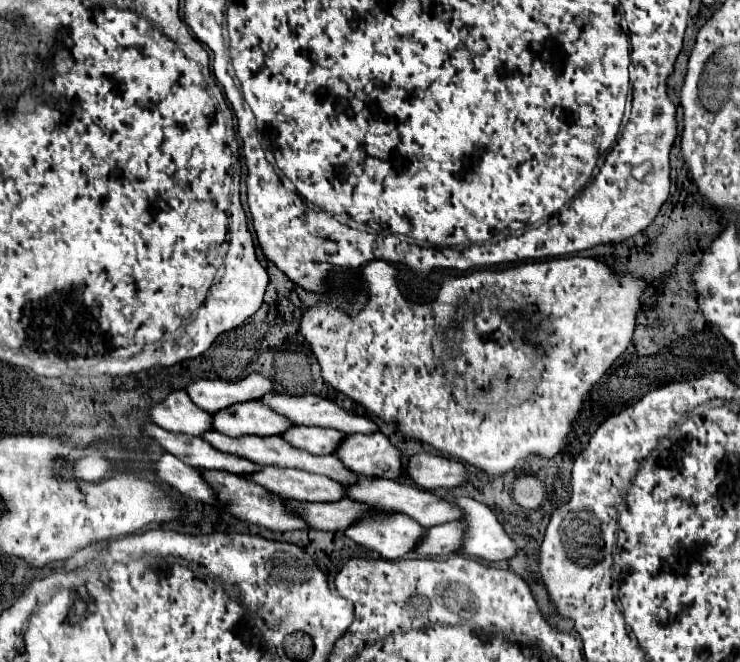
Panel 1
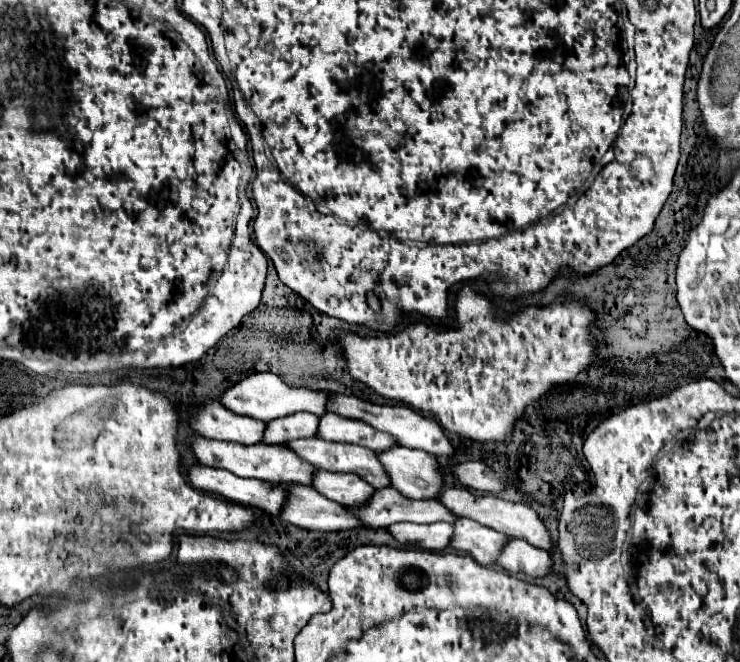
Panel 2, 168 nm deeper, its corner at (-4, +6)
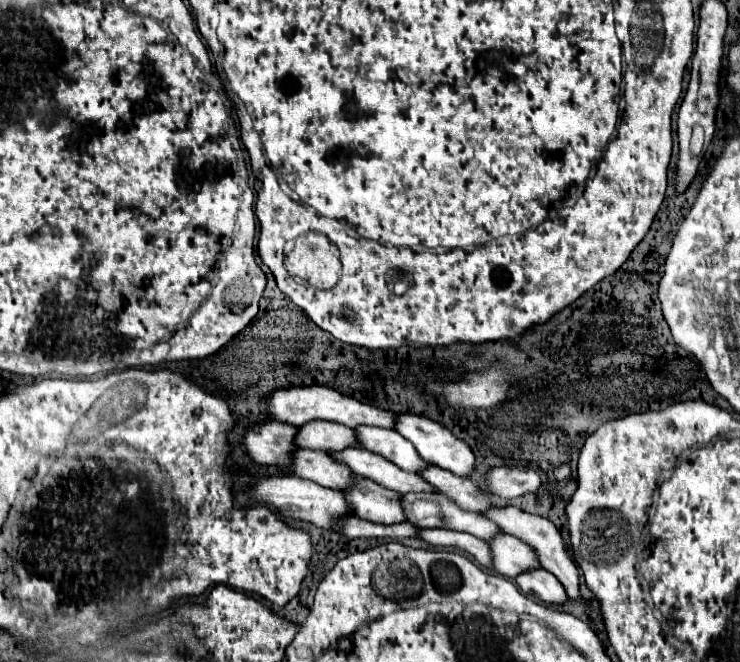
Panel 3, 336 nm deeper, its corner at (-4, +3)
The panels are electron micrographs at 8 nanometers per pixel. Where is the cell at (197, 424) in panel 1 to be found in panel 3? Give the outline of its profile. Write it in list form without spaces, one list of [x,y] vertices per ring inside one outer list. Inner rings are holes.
[[[277,420],[253,422],[243,436],[243,450],[251,460],[259,464],[277,464],[289,466],[293,446],[293,436],[297,434],[295,426]]]

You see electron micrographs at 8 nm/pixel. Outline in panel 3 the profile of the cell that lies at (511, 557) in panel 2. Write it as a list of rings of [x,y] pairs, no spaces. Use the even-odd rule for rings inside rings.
[[[545,568],[525,570],[515,578],[515,582],[525,594],[533,594],[543,602],[563,604],[567,600],[567,594],[561,582],[553,574],[549,574]]]

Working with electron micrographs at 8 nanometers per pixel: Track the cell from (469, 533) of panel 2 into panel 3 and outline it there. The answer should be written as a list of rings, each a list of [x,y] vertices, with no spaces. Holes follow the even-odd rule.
[[[497,534],[491,540],[487,540],[487,544],[491,550],[491,566],[501,576],[515,578],[517,574],[539,566],[531,546],[527,546],[515,536]]]

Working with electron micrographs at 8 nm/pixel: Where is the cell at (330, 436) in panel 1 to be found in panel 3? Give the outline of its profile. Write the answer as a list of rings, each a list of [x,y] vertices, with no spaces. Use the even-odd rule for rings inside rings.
[[[357,426],[357,446],[369,452],[375,452],[389,462],[397,464],[401,470],[417,472],[427,466],[425,460],[417,454],[409,440],[405,440],[399,432],[377,426]]]

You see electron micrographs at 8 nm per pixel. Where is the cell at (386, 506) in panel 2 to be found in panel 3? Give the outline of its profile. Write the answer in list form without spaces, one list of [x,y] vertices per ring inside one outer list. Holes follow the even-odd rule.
[[[435,492],[403,494],[401,506],[407,520],[417,528],[449,528],[469,532],[481,540],[489,540],[499,532],[499,528],[483,514],[461,510],[451,498]]]

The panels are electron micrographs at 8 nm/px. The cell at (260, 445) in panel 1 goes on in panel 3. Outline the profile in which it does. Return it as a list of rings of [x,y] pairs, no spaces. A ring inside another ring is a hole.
[[[349,448],[339,452],[329,452],[335,462],[347,464],[355,476],[369,478],[389,490],[397,490],[399,494],[407,492],[433,492],[433,488],[413,472],[405,472],[393,462],[381,458],[363,448]]]

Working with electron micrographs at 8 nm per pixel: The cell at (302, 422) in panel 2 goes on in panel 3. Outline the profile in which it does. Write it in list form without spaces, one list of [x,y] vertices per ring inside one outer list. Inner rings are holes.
[[[315,420],[297,428],[295,446],[329,452],[329,450],[343,450],[349,446],[357,446],[357,440],[355,440],[355,432],[347,426],[327,420]]]

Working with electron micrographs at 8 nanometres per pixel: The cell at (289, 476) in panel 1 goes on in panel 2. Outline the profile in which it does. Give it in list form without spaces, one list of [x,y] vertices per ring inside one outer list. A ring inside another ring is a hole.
[[[317,471],[313,487],[321,495],[341,503],[343,507],[363,507],[369,503],[369,499],[375,493],[375,487],[371,487],[367,481],[363,481],[355,473]]]

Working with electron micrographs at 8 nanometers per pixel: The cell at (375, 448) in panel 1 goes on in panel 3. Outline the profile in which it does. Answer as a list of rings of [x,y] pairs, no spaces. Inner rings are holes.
[[[429,464],[425,470],[419,470],[417,474],[425,478],[425,482],[429,482],[435,488],[435,492],[453,498],[457,506],[461,506],[463,510],[485,512],[491,506],[485,492],[479,486],[475,486],[469,478],[455,476],[453,472],[443,470],[435,464]]]

